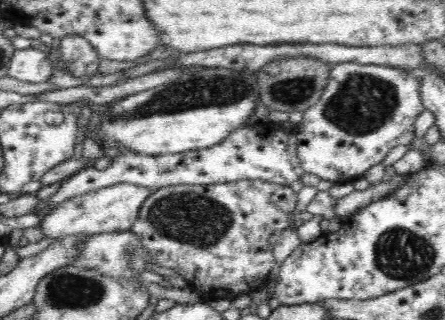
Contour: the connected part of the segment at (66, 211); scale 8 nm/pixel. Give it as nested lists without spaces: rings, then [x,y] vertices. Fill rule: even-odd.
[[[114,184],[86,194],[71,198],[55,206],[39,224],[46,238],[58,240],[74,234],[102,234],[105,232],[125,231],[131,228],[138,218],[140,207],[148,196],[158,188],[142,188],[135,184]]]

